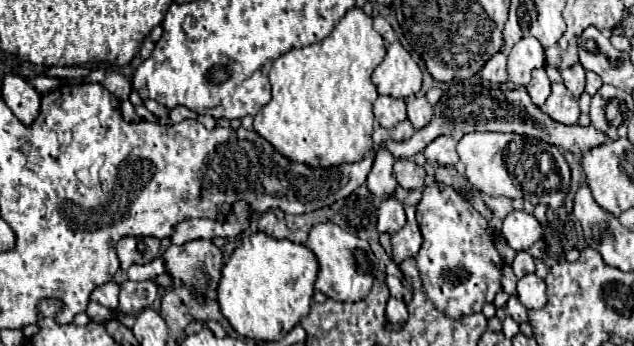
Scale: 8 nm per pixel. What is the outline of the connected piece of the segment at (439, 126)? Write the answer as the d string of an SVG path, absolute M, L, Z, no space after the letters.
M455 81L451 87L443 93L439 103L435 105L435 115L429 125L415 131L415 135L407 141L387 141L381 147L385 147L395 159L399 157L413 157L415 153L423 151L433 139L441 135L455 137L457 141L471 131L501 131L501 133L519 133L527 135L539 141L545 141L549 145L561 147L573 155L591 151L593 147L599 147L609 141L609 137L603 131L597 131L597 127L581 127L581 125L563 125L553 121L547 113L543 113L537 105L531 103L529 93L525 89L499 89L499 87L483 87L483 85L471 85Z

